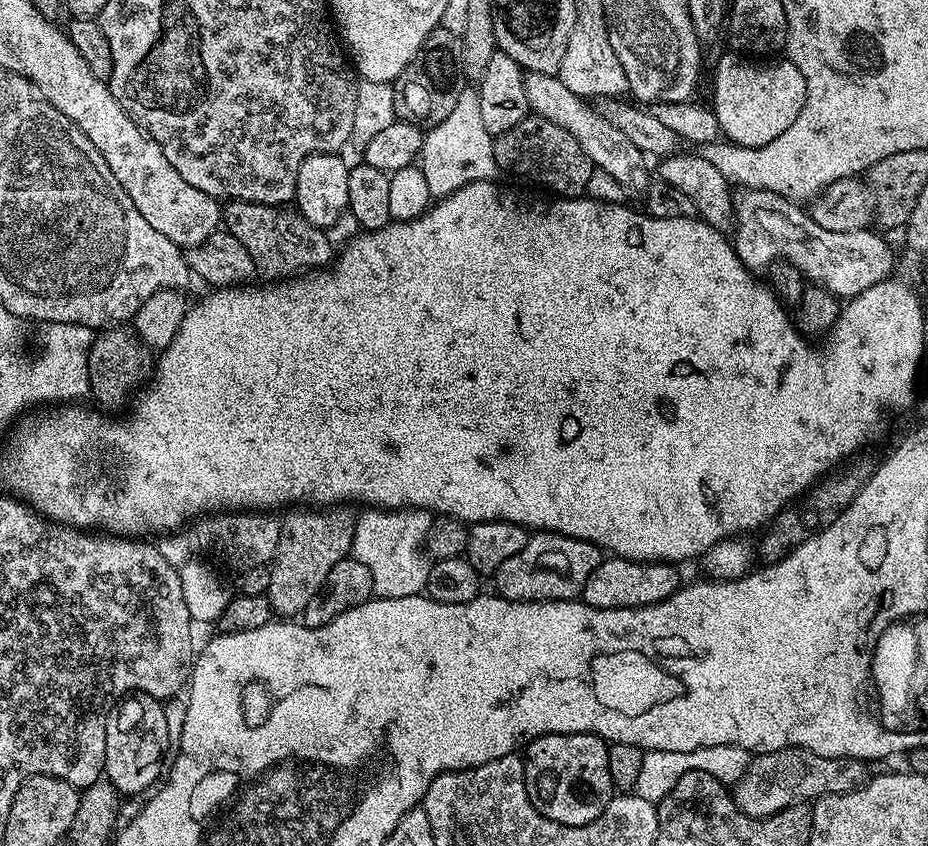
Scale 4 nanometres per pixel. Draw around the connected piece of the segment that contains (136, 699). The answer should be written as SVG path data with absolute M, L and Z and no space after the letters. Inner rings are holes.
M135 691L125 696L117 703L106 726L104 776L107 783L128 798L135 797L135 792L147 793L161 779L160 759L169 748L164 704L145 692Z

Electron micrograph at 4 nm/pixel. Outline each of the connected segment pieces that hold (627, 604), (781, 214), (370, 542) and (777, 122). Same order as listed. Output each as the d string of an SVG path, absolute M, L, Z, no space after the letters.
M620 556L606 558L586 578L586 586L582 593L584 603L602 610L618 610L619 608L641 608L661 604L670 598L682 586L680 572L675 563L662 560L623 560Z
M750 188L735 197L734 247L749 272L760 274L776 261L788 260L804 275L805 281L825 288L837 298L862 294L862 290L870 290L870 286L878 286L878 282L893 275L896 260L892 257L891 246L879 236L879 231L826 230L800 208L803 207L797 201L782 198L770 190Z
M407 506L395 510L364 510L357 515L350 556L370 570L372 590L377 597L410 598L427 589L430 557L424 539L433 519L433 513L426 509Z
M744 54L724 56L716 64L710 107L716 113L721 133L742 148L766 146L798 118L806 102L806 78L787 58L777 64L757 62Z

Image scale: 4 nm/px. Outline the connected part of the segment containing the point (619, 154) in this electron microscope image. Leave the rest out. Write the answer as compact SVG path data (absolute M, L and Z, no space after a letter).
M528 72L524 81L529 109L535 115L554 122L554 126L570 130L570 134L574 134L578 146L582 146L586 158L593 166L610 175L629 193L640 194L649 187L650 177L648 178L648 168L644 165L646 163L644 152L638 150L638 146L634 146L634 142L630 142L630 138L626 138L626 134L622 134L622 130L618 130L618 126L614 126L614 122L605 118L601 111L596 109L595 112L585 97L574 94L574 90L570 90L561 82L559 75Z

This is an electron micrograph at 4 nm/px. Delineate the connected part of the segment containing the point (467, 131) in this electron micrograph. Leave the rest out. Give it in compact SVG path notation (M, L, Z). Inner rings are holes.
M478 95L460 96L454 110L450 110L450 115L424 132L424 145L418 157L418 167L422 174L426 174L426 182L430 185L430 194L434 198L449 196L464 184L475 180L492 180L497 175L494 137L482 123L482 106L478 103Z

